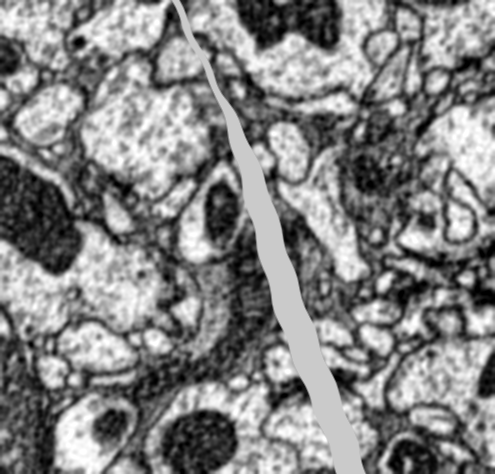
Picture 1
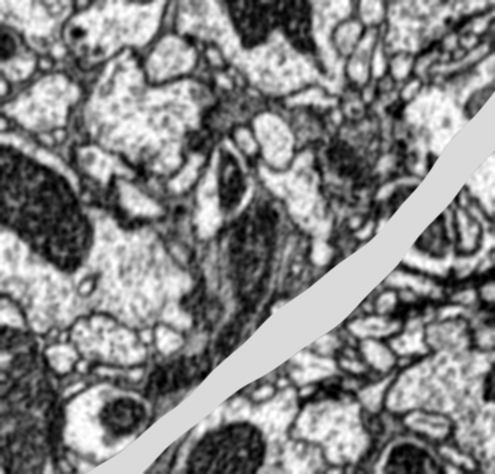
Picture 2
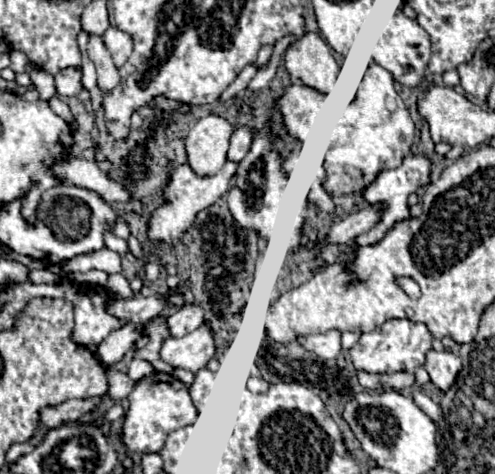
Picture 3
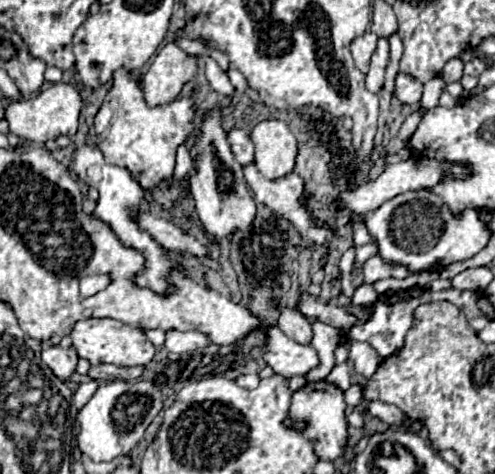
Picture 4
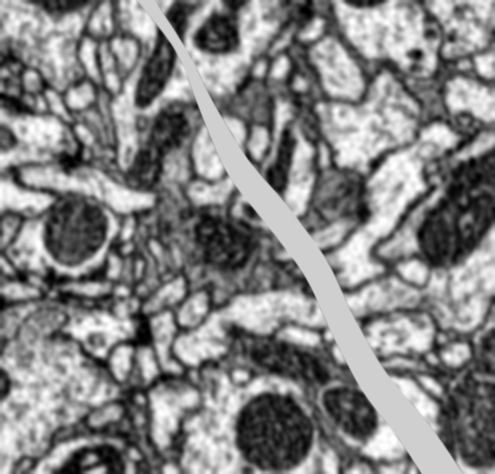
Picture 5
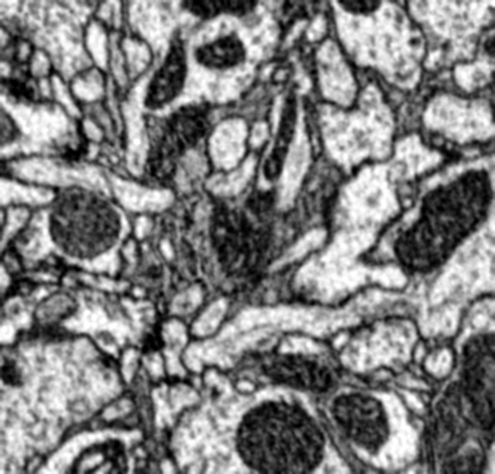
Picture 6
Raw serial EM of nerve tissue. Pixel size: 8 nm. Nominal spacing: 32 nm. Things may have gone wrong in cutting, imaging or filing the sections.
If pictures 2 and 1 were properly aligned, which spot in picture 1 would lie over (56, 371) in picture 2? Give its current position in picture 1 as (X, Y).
(44, 386)

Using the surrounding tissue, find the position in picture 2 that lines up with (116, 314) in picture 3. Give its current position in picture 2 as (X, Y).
(382, 331)

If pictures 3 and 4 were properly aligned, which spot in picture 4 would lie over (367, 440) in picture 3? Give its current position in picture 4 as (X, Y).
(139, 426)

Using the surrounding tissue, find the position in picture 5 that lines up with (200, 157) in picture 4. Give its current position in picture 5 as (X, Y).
(300, 160)

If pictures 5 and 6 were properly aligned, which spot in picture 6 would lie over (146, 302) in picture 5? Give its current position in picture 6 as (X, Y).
(158, 309)

